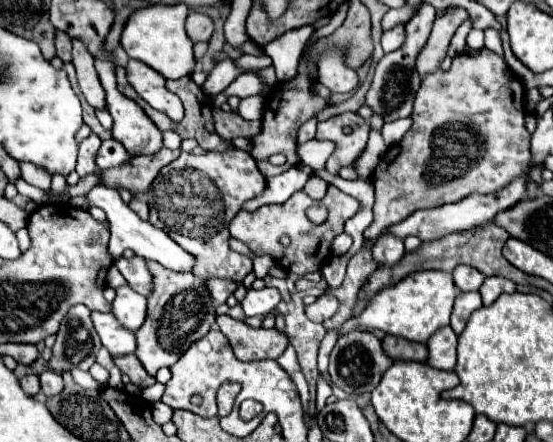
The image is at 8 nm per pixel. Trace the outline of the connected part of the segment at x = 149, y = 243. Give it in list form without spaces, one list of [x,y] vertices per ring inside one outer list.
[[[93,186],[93,188],[89,190],[87,198],[89,198],[89,204],[91,204],[91,206],[103,208],[105,214],[107,214],[107,220],[109,220],[109,224],[111,224],[109,252],[111,252],[113,260],[117,260],[117,258],[123,254],[123,250],[131,248],[135,254],[139,254],[139,256],[143,256],[143,258],[147,258],[147,260],[155,260],[155,262],[159,262],[159,264],[163,264],[165,268],[175,270],[175,272],[191,272],[191,270],[195,268],[197,258],[195,258],[193,254],[185,252],[175,240],[171,240],[171,238],[165,234],[165,230],[159,230],[159,228],[151,226],[149,222],[143,222],[143,220],[121,200],[121,196],[119,196],[117,190],[111,190],[111,188],[107,188],[107,186]]]

